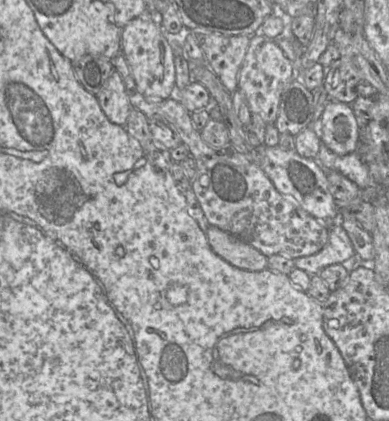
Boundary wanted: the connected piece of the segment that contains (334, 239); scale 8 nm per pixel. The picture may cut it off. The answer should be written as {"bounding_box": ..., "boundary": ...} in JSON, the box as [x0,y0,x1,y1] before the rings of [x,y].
{"bounding_box":[293,216,357,276],"boundary":[[[340,216],[338,221],[328,227],[328,241],[318,253],[293,259],[295,268],[312,276],[318,275],[327,266],[357,258],[352,242],[340,223]]]}

